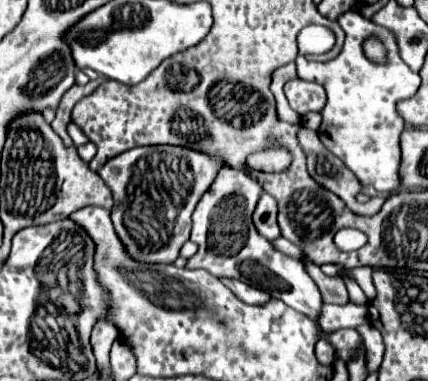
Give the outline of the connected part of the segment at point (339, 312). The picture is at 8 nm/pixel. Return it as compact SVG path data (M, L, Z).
M325 304L323 312L317 316L317 322L321 326L321 332L327 336L331 332L337 332L339 328L357 328L363 322L369 320L369 308L367 304Z

